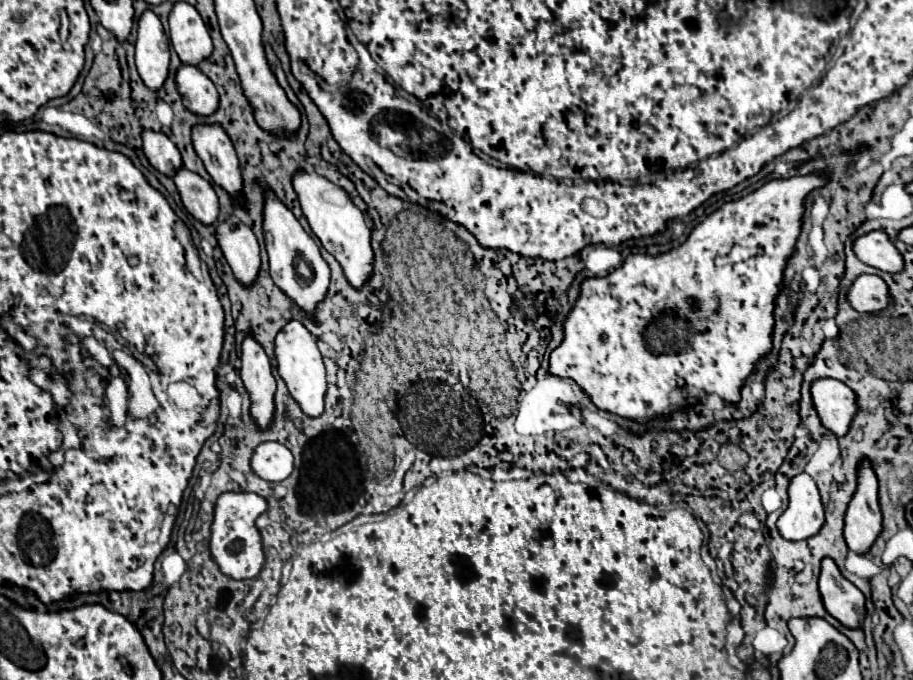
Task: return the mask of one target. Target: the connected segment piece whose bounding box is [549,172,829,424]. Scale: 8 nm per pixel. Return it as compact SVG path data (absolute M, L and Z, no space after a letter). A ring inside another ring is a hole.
M823 172L769 180L755 192L725 202L699 222L681 246L657 256L629 254L611 274L585 278L575 306L565 316L563 342L549 354L549 374L575 380L599 410L641 424L657 416L667 418L671 412L683 408L683 404L701 402L709 394L721 396L723 402L737 404L747 376L757 370L759 360L773 348L775 298L783 288L783 268L795 254L795 244L803 226L805 198L827 182L829 178ZM691 298L699 298L701 308L693 310ZM661 310L671 310L677 316L691 320L695 334L693 344L685 352L655 356L647 350L643 330L647 320Z

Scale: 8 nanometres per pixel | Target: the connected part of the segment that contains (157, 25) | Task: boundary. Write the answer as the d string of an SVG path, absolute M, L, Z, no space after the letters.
M151 10L143 12L139 18L135 64L145 86L159 92L169 76L169 40L163 32L161 20Z

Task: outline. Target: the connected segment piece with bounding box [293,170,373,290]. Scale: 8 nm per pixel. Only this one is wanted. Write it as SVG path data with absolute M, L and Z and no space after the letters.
M299 170L293 178L293 188L299 194L299 202L303 214L313 230L313 234L321 240L323 248L335 256L341 264L345 278L353 288L363 288L373 276L373 248L371 248L371 230L367 228L361 210L351 202L349 194L329 182L323 176L317 176L309 170Z

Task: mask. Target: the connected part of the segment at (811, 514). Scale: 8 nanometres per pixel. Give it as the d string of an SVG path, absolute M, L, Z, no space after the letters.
M799 474L789 484L789 506L779 516L777 528L785 540L807 540L825 524L819 490L809 474Z

